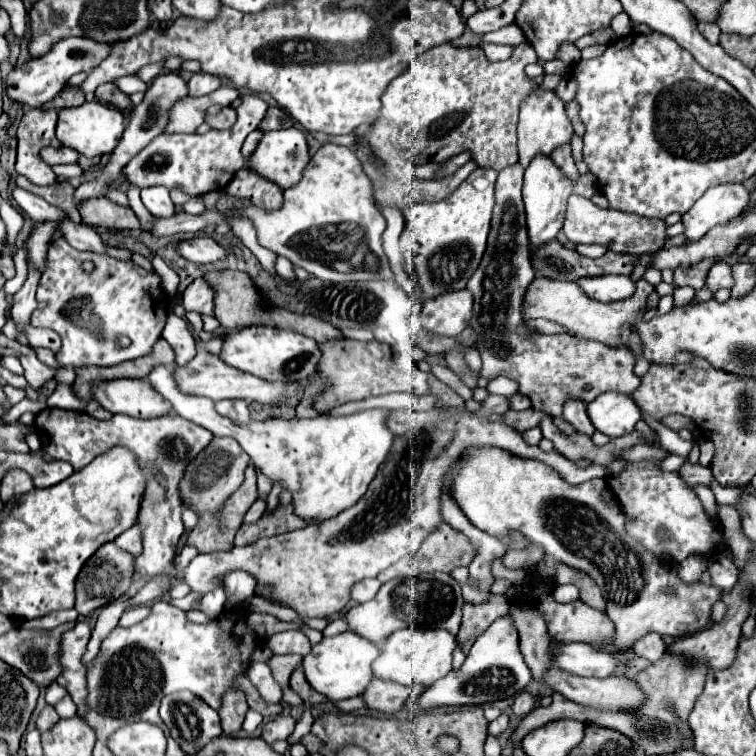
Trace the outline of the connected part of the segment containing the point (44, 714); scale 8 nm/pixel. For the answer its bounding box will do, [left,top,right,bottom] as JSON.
[37,706,59,732]

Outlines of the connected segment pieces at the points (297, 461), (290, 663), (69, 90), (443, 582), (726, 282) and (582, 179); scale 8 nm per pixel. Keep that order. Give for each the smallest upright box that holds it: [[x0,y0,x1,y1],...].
[[149,366,393,524],[269,654,299,698],[43,84,85,110],[345,572,461,644],[705,262,733,292],[523,154,597,246]]

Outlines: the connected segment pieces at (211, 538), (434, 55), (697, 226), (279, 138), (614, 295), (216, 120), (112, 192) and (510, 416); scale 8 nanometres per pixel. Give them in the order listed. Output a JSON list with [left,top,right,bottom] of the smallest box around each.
[[189,464,257,552],[381,42,537,170],[683,182,751,240],[247,128,309,190],[579,276,635,302],[205,106,237,130],[103,188,129,206],[503,408,549,432]]

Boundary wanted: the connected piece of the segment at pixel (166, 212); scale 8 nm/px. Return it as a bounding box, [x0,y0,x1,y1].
[141,186,175,216]

